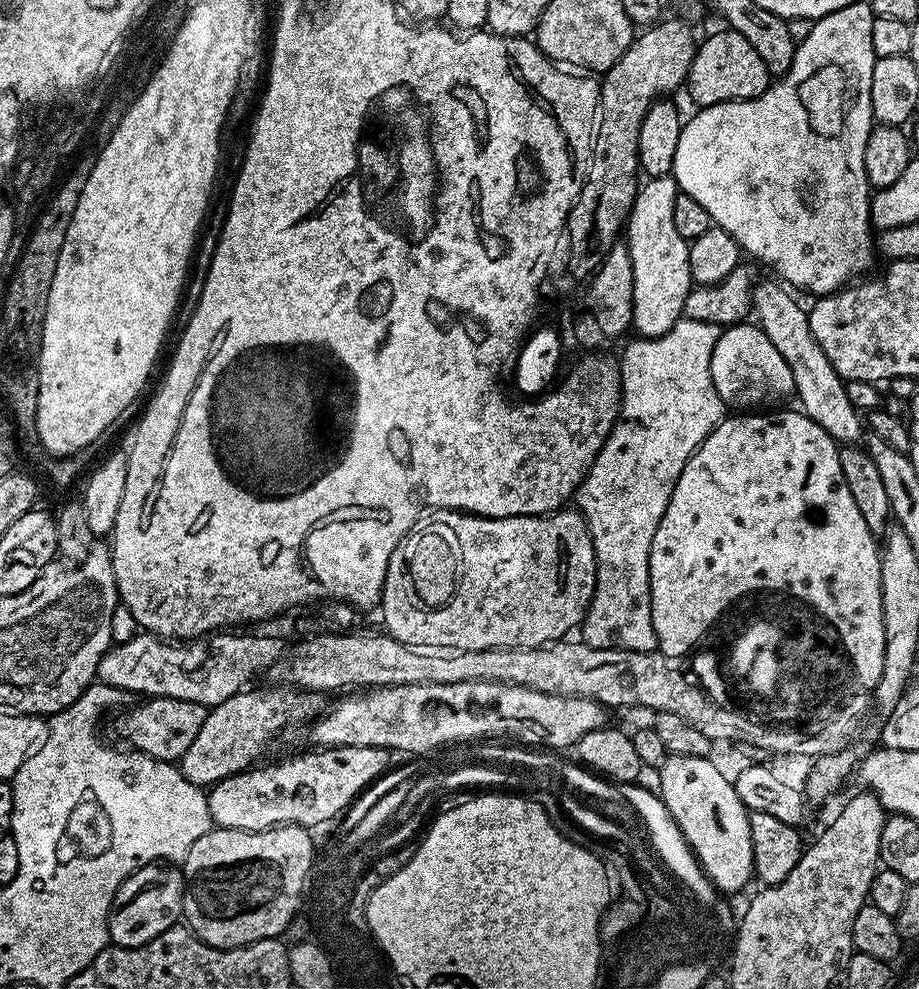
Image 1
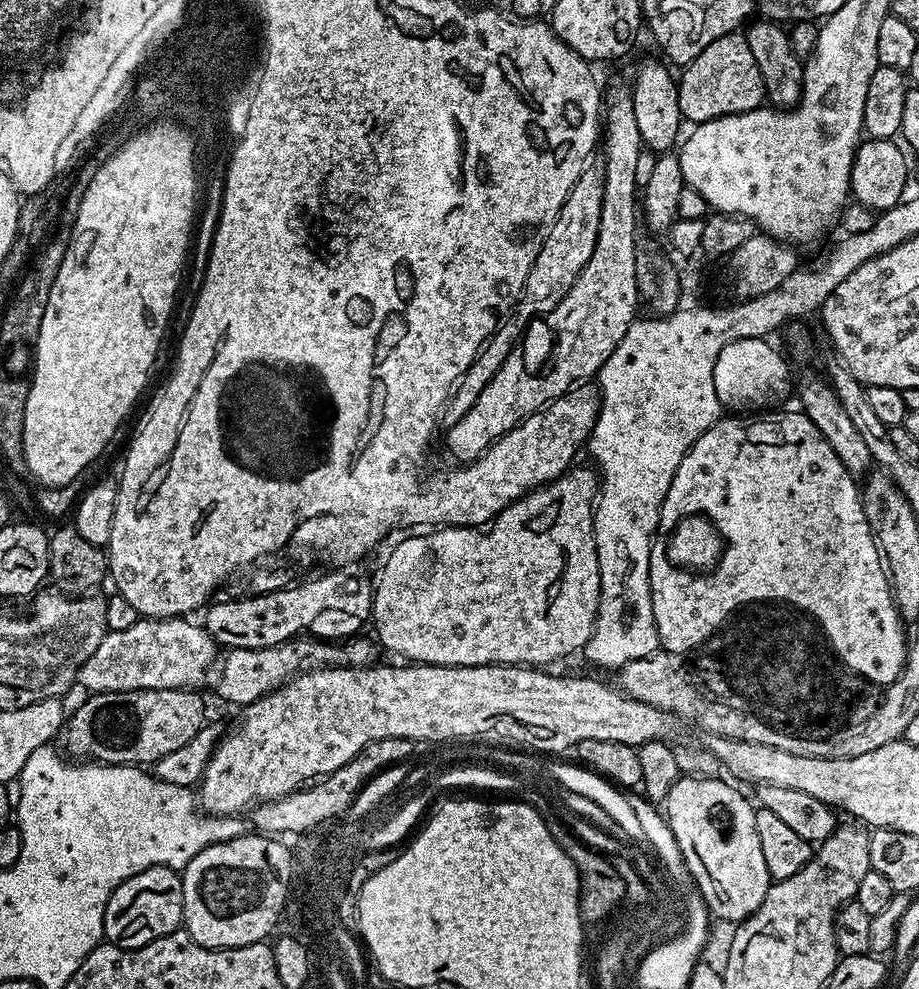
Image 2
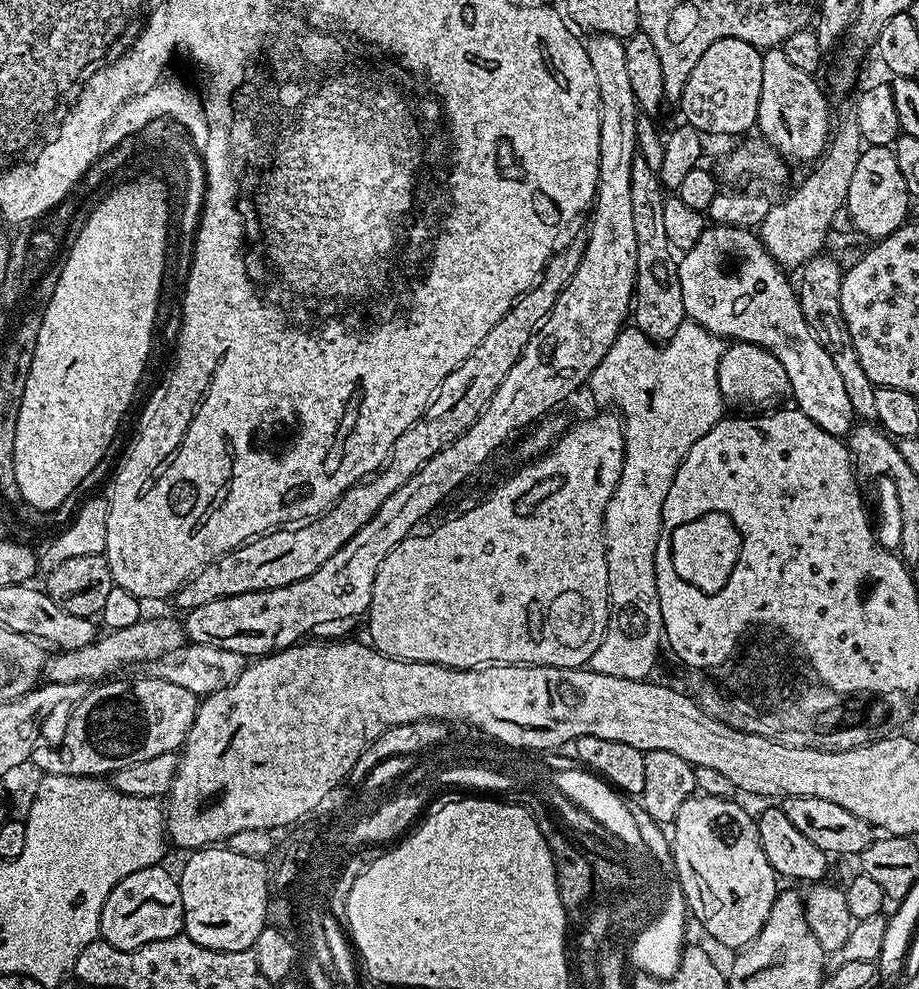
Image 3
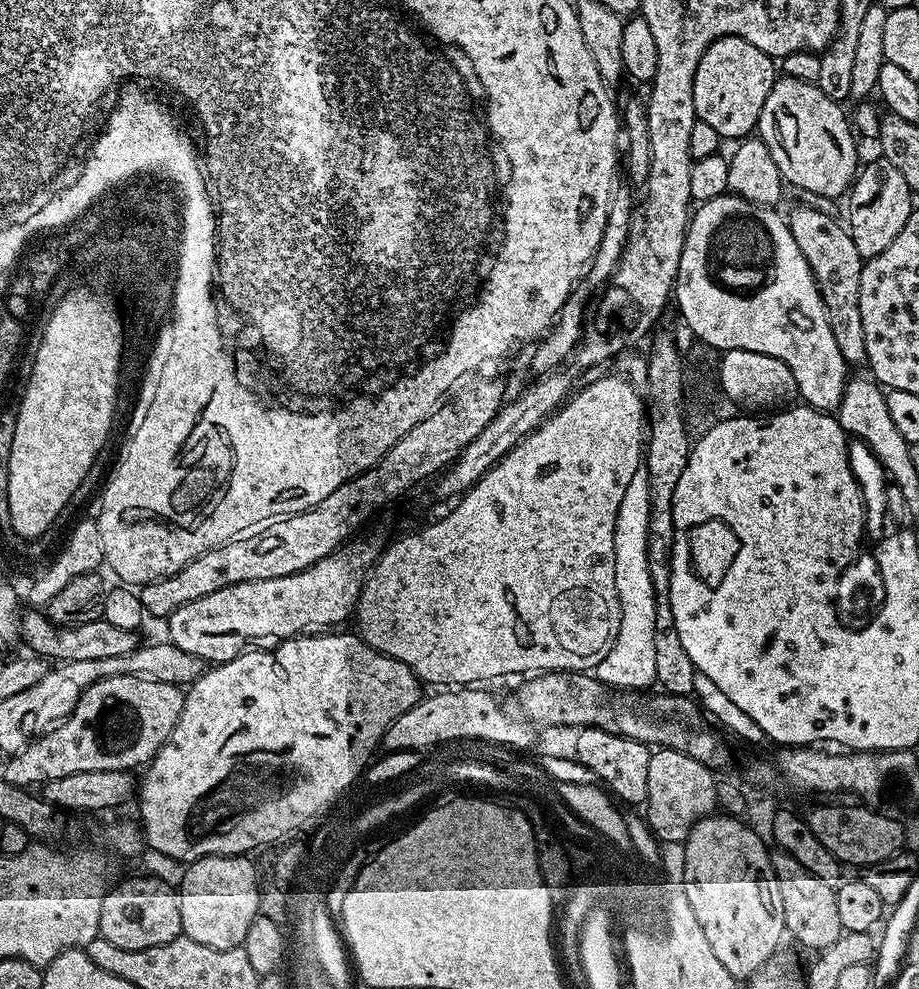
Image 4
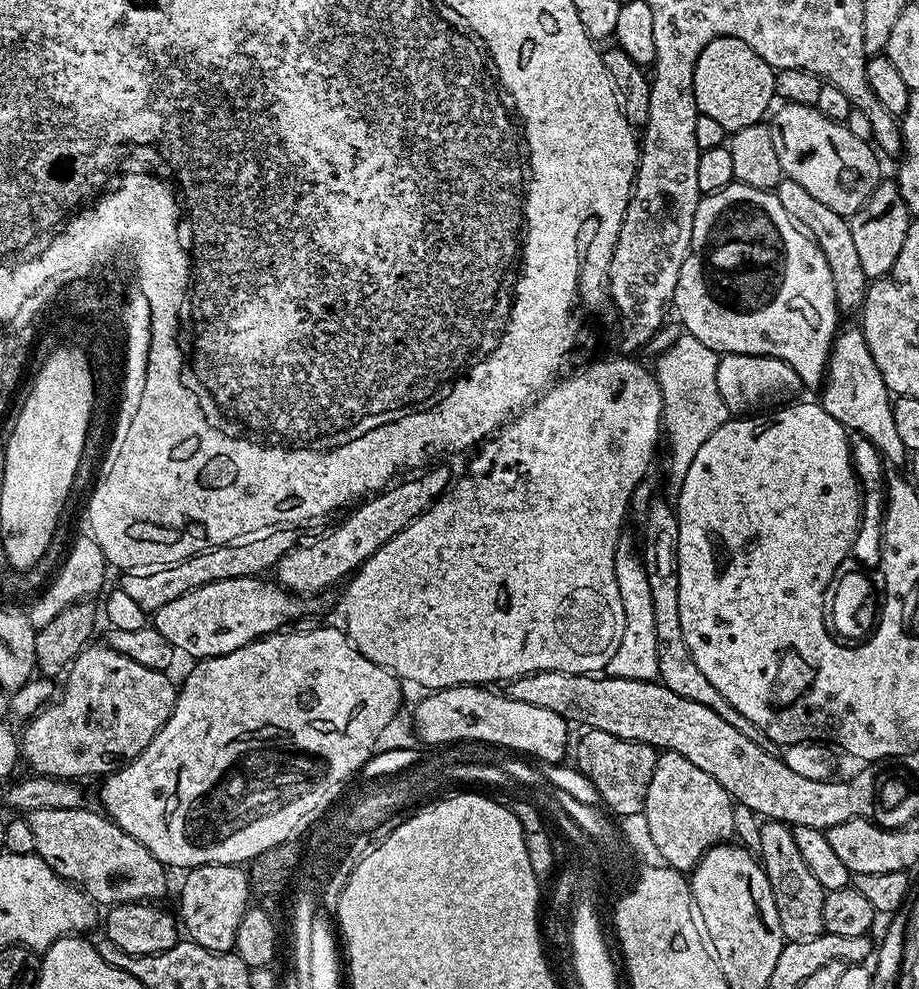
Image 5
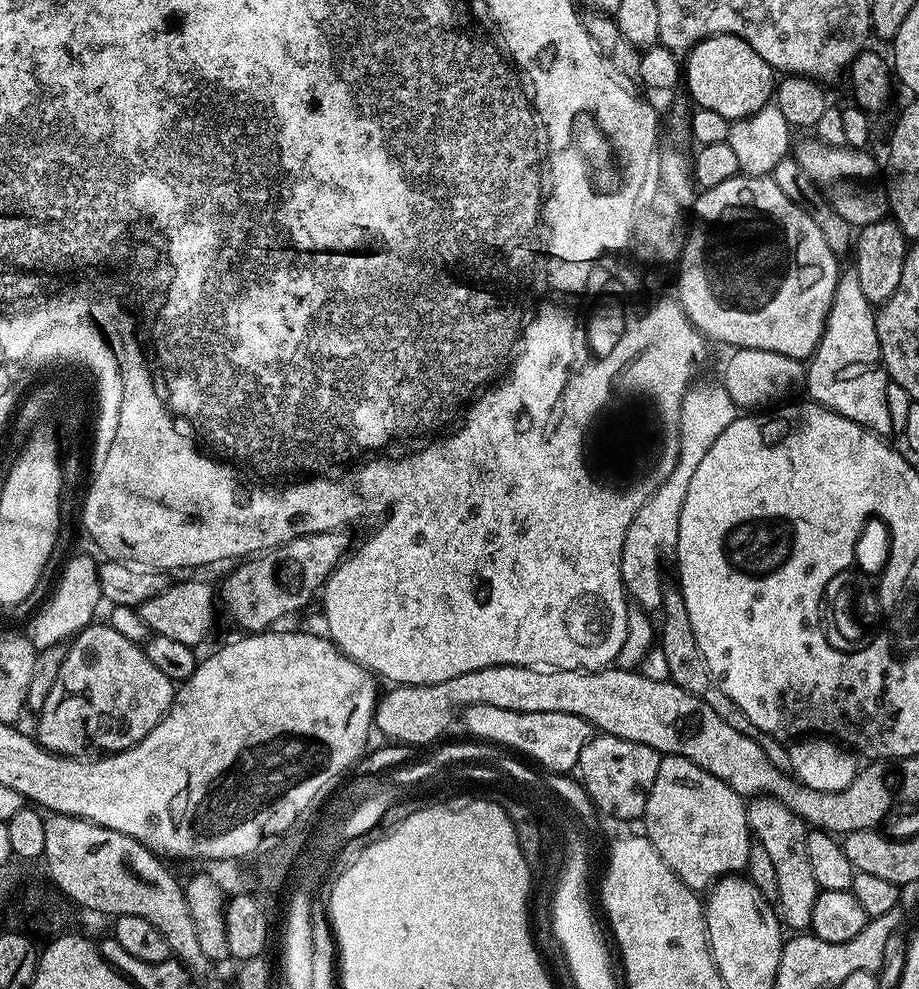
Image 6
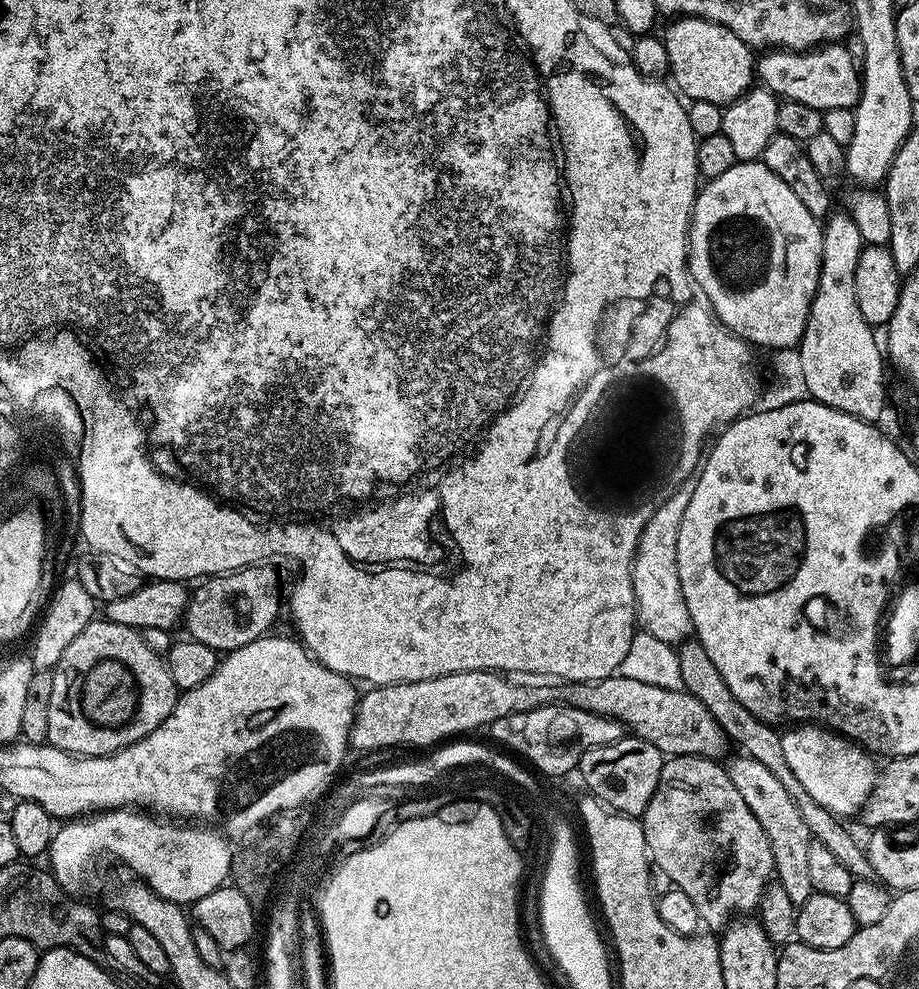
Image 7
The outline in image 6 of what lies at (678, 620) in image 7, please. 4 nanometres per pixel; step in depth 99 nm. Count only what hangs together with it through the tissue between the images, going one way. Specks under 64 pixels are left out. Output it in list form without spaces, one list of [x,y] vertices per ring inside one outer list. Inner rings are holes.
[[[693,383],[688,391],[680,397],[680,449],[678,462],[670,470],[670,478],[654,490],[651,498],[644,503],[642,510],[634,514],[634,522],[626,530],[626,538],[622,538],[622,558],[620,573],[625,593],[633,605],[644,613],[655,613],[662,606],[664,589],[664,555],[675,553],[678,542],[678,526],[682,514],[682,502],[686,502],[686,490],[690,490],[690,478],[698,471],[702,458],[706,458],[710,446],[730,422],[738,415],[738,407],[719,383]]]

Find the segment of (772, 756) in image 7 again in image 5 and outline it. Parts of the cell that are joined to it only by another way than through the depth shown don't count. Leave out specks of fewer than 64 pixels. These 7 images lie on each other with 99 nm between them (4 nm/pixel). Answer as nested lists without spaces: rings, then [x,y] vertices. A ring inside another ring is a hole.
[[[656,500],[648,508],[648,514],[644,518],[644,548],[642,547],[642,559],[646,570],[646,582],[650,582],[650,599],[654,602],[654,630],[658,637],[658,680],[666,685],[674,694],[682,698],[690,698],[690,702],[702,702],[702,706],[710,706],[714,714],[726,718],[738,734],[746,734],[754,746],[762,746],[762,750],[776,752],[777,741],[772,740],[765,732],[758,730],[746,714],[738,714],[714,686],[710,686],[706,674],[698,670],[698,662],[690,654],[686,646],[686,638],[682,638],[682,617],[678,615],[678,558],[676,547],[678,546],[678,518],[675,507],[664,500]]]

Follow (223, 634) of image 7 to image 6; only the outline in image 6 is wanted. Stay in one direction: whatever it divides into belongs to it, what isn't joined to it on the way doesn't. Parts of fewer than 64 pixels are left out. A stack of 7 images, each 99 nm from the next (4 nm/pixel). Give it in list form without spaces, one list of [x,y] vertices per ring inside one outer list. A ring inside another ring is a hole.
[[[337,530],[334,532],[318,532],[312,536],[299,536],[296,540],[291,540],[279,544],[273,548],[257,555],[255,558],[245,559],[237,563],[232,573],[224,580],[224,585],[218,588],[218,600],[222,605],[222,612],[229,616],[244,634],[262,632],[273,627],[275,620],[280,620],[283,616],[292,616],[295,612],[300,612],[312,600],[312,595],[319,593],[323,589],[324,583],[328,581],[333,570],[339,566],[340,561],[348,555],[350,545],[348,545],[347,531]]]

